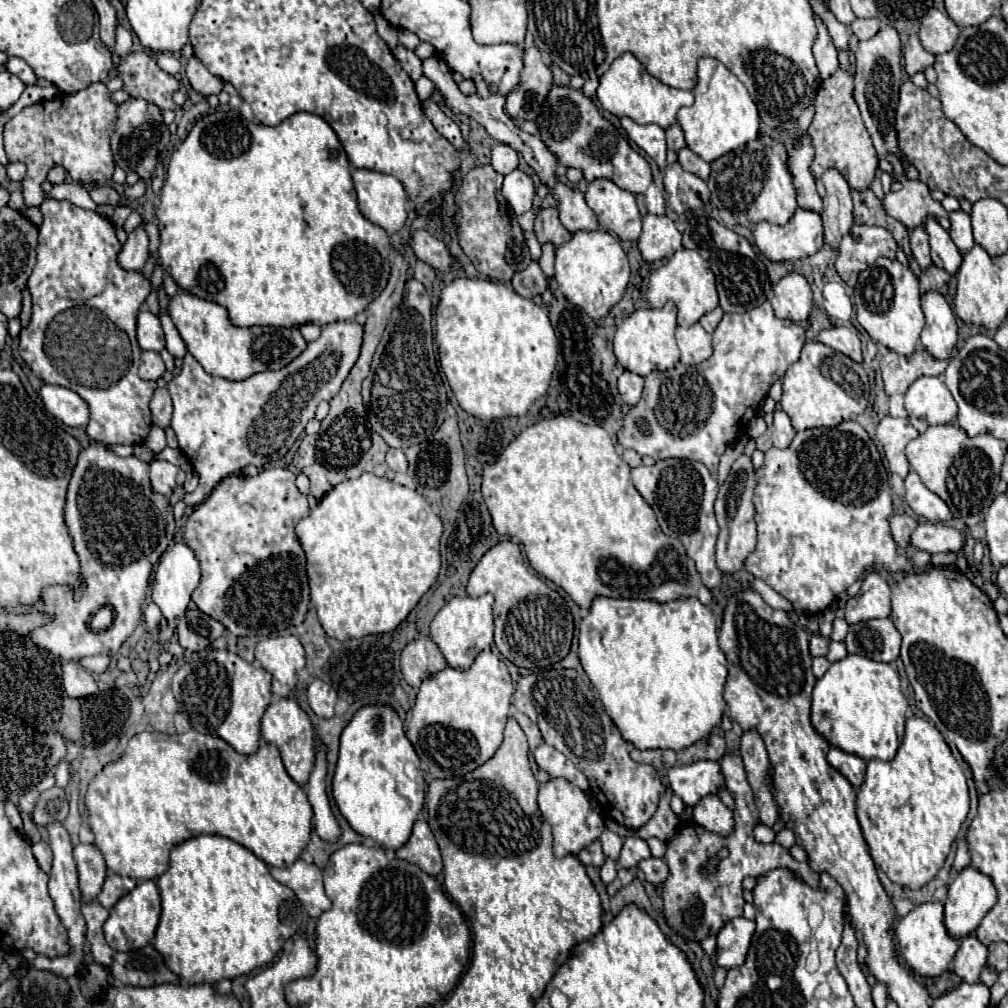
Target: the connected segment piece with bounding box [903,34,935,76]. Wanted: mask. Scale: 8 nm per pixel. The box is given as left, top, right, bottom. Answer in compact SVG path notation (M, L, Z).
M913 34L913 36L909 36L907 46L903 48L903 58L905 58L905 72L907 72L909 76L913 76L913 74L917 74L917 72L923 72L927 66L931 66L935 56L933 56L931 52L927 52L927 50L921 46L919 38Z

